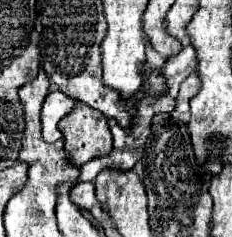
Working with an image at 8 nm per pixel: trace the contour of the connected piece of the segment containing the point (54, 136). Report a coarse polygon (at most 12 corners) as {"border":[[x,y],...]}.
{"border":[[50,92],[42,106],[42,138],[62,140],[58,122],[76,106],[62,92]]}

